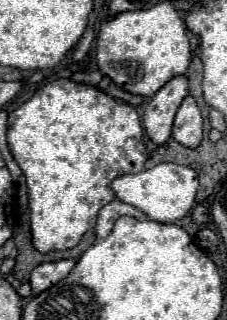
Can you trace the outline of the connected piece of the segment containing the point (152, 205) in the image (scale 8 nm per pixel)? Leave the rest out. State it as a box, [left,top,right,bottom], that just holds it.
[111,162,199,222]

